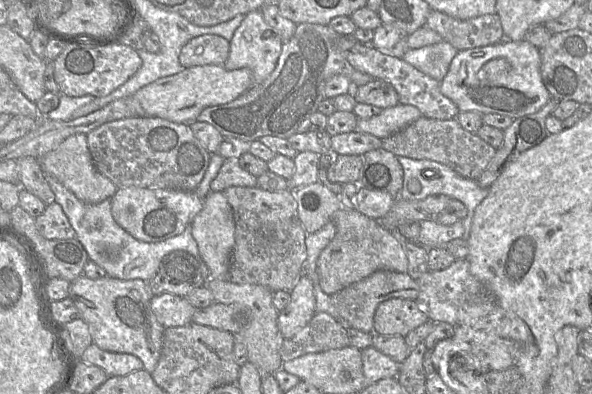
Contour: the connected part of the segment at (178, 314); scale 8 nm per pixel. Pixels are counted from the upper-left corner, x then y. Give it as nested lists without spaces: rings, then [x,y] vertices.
[[[172,293],[155,295],[150,304],[158,322],[165,328],[180,327],[192,322],[196,311],[185,297]]]

